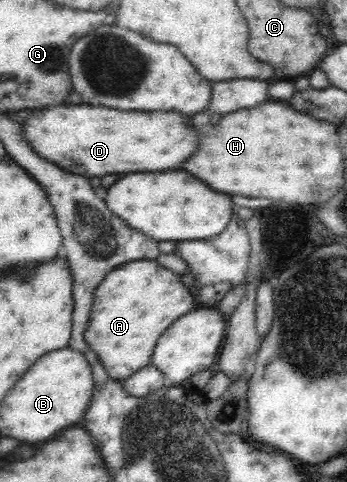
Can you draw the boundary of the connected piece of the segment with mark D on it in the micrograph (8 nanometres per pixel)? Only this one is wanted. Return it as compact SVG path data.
M52 106L28 114L22 135L40 157L70 170L72 174L86 174L103 178L106 174L126 172L165 172L180 166L198 150L198 132L190 130L188 118L178 112L124 112L102 106Z

